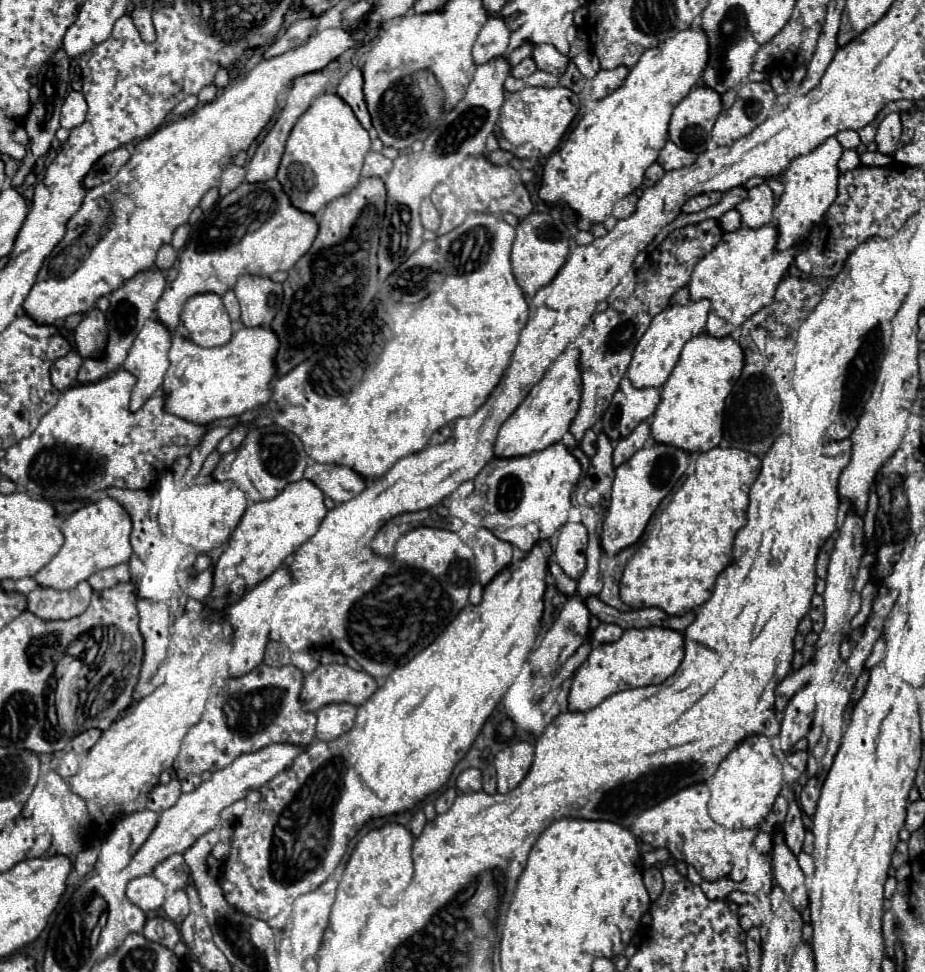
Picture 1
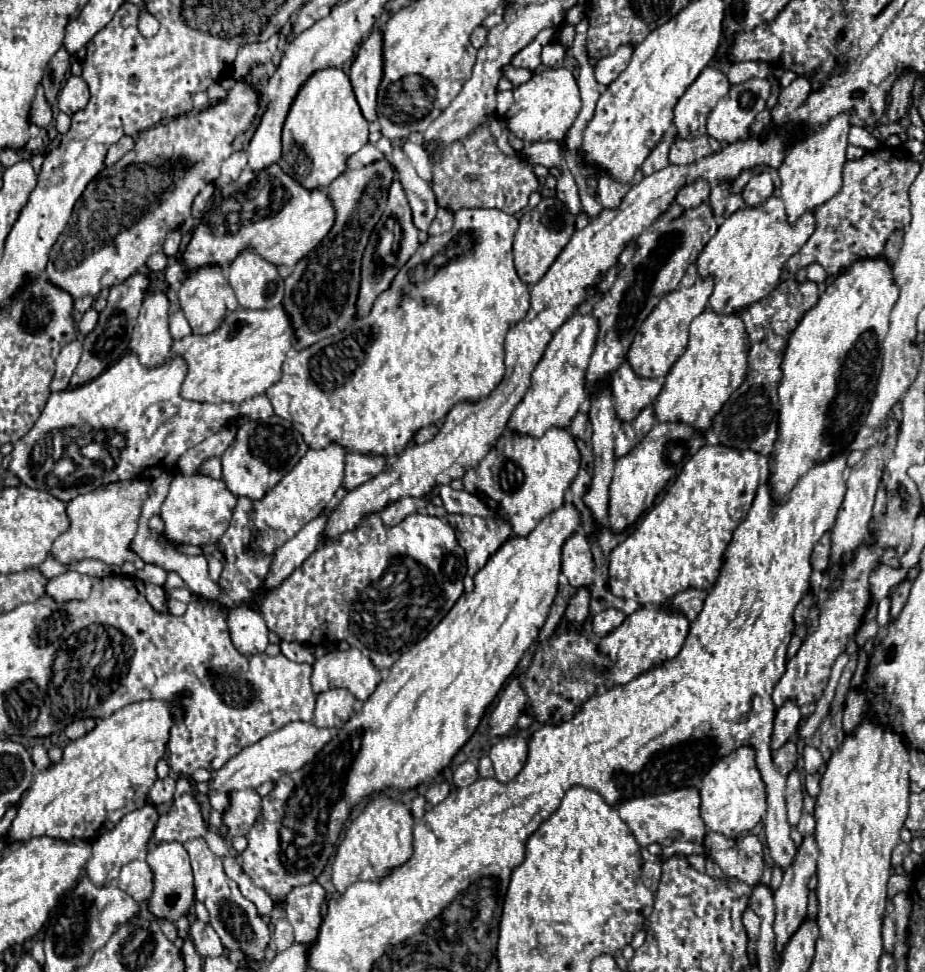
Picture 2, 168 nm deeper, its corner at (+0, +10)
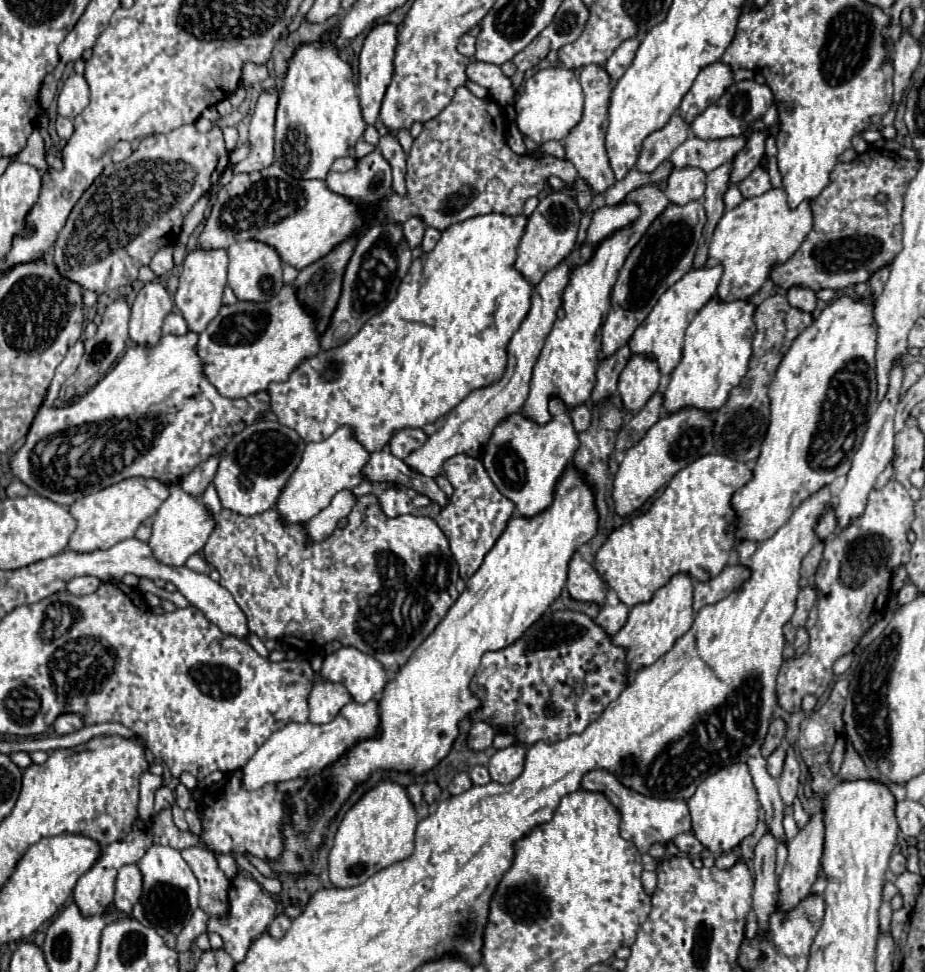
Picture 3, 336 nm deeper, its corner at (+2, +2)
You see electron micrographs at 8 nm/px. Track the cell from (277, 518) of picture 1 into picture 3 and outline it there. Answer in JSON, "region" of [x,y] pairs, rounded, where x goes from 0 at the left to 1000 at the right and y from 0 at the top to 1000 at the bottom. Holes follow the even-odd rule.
{"region":[[[366,439],[356,452],[345,456],[332,456],[328,472],[319,487],[312,491],[310,499],[306,501],[297,524],[308,540],[330,540],[334,538],[345,526],[349,526],[360,509],[364,509],[371,503],[386,501],[392,491],[390,483],[395,474],[399,472],[399,466],[382,452],[382,445],[377,439]]]}

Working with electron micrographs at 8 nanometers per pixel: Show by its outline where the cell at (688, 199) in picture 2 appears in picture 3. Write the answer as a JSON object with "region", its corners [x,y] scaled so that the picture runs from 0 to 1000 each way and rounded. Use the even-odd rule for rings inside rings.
{"region":[[[736,174],[721,184],[718,199],[724,208],[741,211],[761,201],[763,179],[758,174]]]}

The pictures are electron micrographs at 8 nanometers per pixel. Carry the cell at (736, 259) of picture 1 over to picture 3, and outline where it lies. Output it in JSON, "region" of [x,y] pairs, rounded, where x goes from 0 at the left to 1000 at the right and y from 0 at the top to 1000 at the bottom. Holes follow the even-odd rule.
{"region":[[[831,194],[823,203],[805,205],[799,213],[784,217],[773,234],[766,250],[764,275],[779,273],[782,285],[775,295],[777,310],[808,310],[831,287],[838,273],[849,271],[870,248],[879,234],[875,207],[868,207],[859,217],[851,213],[846,194]]]}

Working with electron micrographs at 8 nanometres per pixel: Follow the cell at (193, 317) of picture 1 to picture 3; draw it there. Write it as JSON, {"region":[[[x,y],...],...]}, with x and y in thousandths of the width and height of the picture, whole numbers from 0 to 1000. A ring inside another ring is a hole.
{"region":[[[211,256],[200,264],[198,281],[194,285],[194,297],[189,301],[189,314],[194,316],[196,324],[200,326],[204,341],[215,345],[235,326],[235,322],[241,314],[239,306],[241,306],[243,293],[245,293],[245,258]]]}

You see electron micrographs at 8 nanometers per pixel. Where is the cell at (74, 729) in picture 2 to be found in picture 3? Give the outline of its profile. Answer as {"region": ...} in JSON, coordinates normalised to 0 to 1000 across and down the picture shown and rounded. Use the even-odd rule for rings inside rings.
{"region":[[[66,736],[62,738],[62,742],[57,744],[57,750],[62,756],[75,756],[81,754],[90,748],[90,740],[88,736]]]}

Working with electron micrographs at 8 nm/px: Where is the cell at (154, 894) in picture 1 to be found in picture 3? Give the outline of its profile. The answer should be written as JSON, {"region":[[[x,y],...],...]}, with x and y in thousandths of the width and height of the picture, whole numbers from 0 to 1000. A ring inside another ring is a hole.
{"region":[[[148,890],[131,892],[124,908],[124,933],[131,939],[142,939],[144,931],[152,923],[152,915],[152,896],[148,894]]]}

